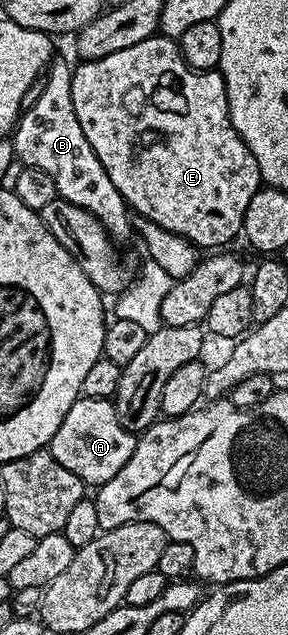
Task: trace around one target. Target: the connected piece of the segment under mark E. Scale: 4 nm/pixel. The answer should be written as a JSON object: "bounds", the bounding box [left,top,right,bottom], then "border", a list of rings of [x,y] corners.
{"bounds":[75,36,263,248],"border":[[[164,36],[142,40],[131,48],[90,62],[82,61],[80,65],[75,74],[83,99],[87,140],[91,140],[99,164],[107,168],[111,184],[119,188],[130,211],[141,214],[137,216],[144,221],[159,224],[159,228],[167,228],[167,232],[183,236],[198,248],[228,247],[225,245],[242,233],[247,204],[263,183],[251,148],[243,144],[231,124],[227,88],[220,70],[191,69],[183,60],[180,45]]]}

